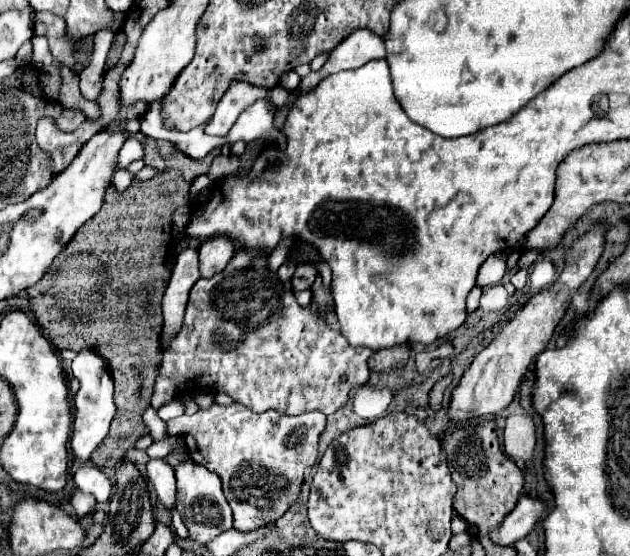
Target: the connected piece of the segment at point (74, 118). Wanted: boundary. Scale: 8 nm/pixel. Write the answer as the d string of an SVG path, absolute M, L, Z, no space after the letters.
M64 109L63 113L69 113L69 119L68 119L68 114L67 115L67 119L65 118L66 123L61 123L62 121L64 122L64 120L62 119L56 119L56 124L59 125L59 128L64 131L64 132L72 132L72 131L76 131L76 129L78 129L78 127L80 127L80 125L82 125L82 123L84 123L84 121L88 121L88 117L86 117L86 115L84 115L84 113L82 113L82 111L78 111L78 110L74 110L74 111L69 111Z

